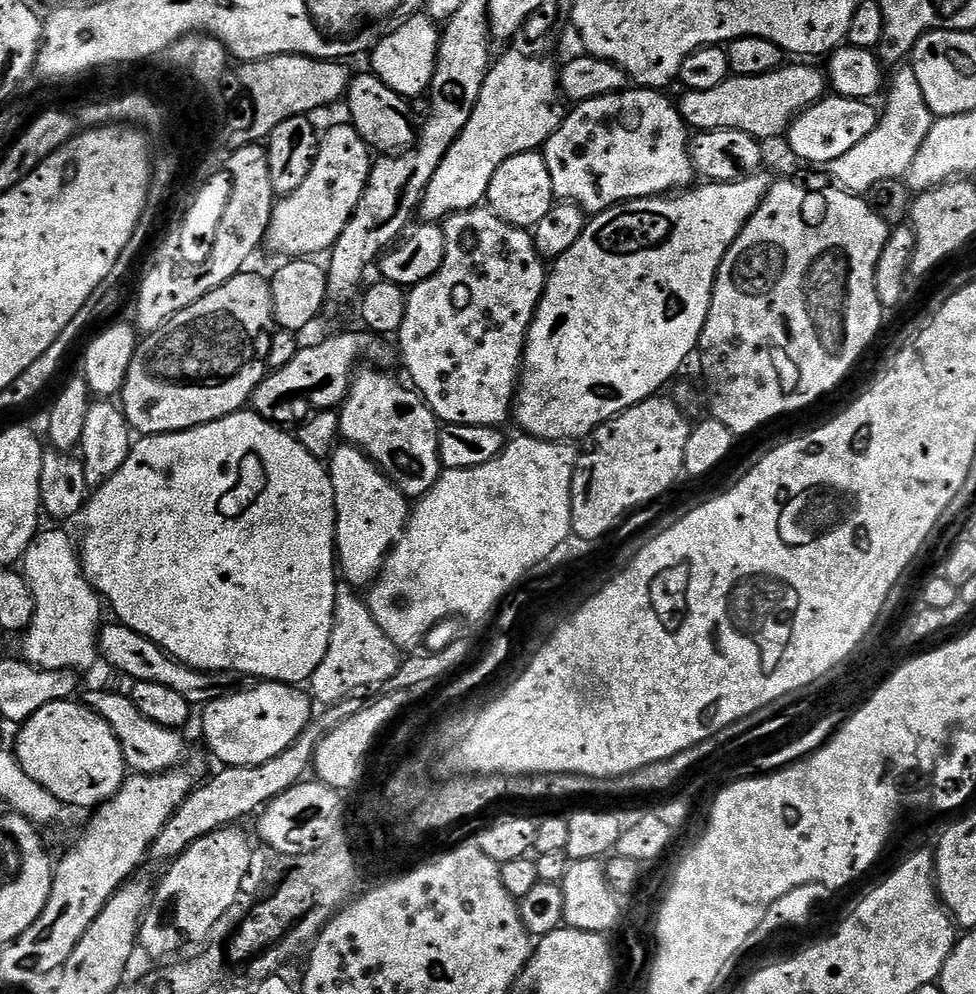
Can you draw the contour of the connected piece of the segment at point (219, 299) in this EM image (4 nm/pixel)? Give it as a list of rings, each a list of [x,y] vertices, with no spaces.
[[[243,270],[217,289],[210,290],[205,297],[174,314],[160,329],[137,343],[122,393],[123,414],[133,433],[146,437],[185,432],[187,428],[233,416],[251,401],[254,390],[269,371],[268,355],[276,315],[271,283],[250,271]]]

